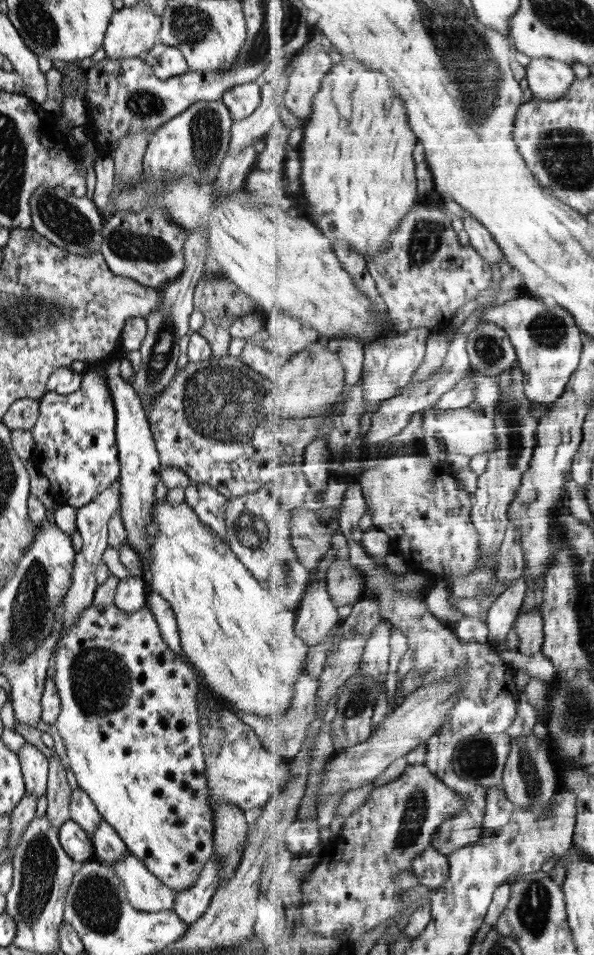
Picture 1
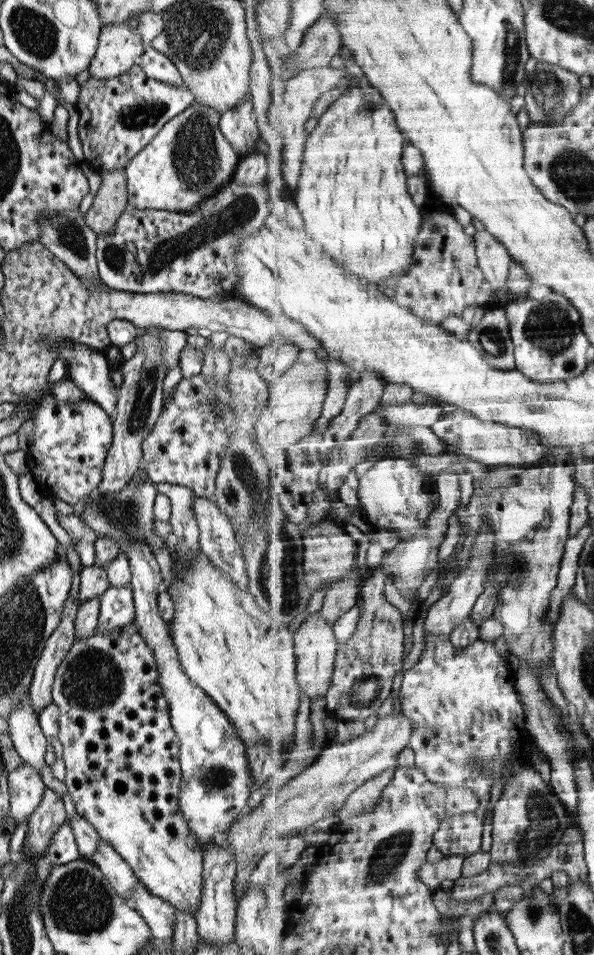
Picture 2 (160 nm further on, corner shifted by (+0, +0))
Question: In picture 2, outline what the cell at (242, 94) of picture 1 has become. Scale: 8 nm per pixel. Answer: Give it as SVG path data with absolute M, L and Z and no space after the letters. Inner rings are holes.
M244 98L235 108L221 114L218 129L239 159L259 150L264 139L256 127L250 98Z

